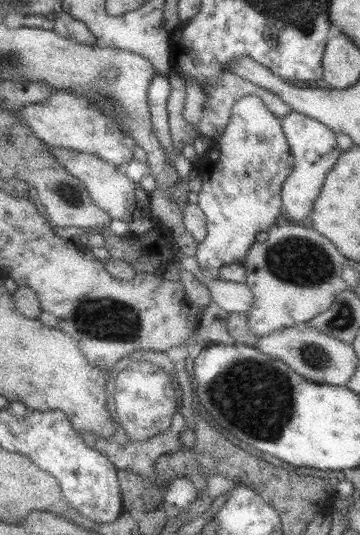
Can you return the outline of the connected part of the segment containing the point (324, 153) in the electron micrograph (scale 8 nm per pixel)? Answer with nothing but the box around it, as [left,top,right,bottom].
[280,111,341,224]

